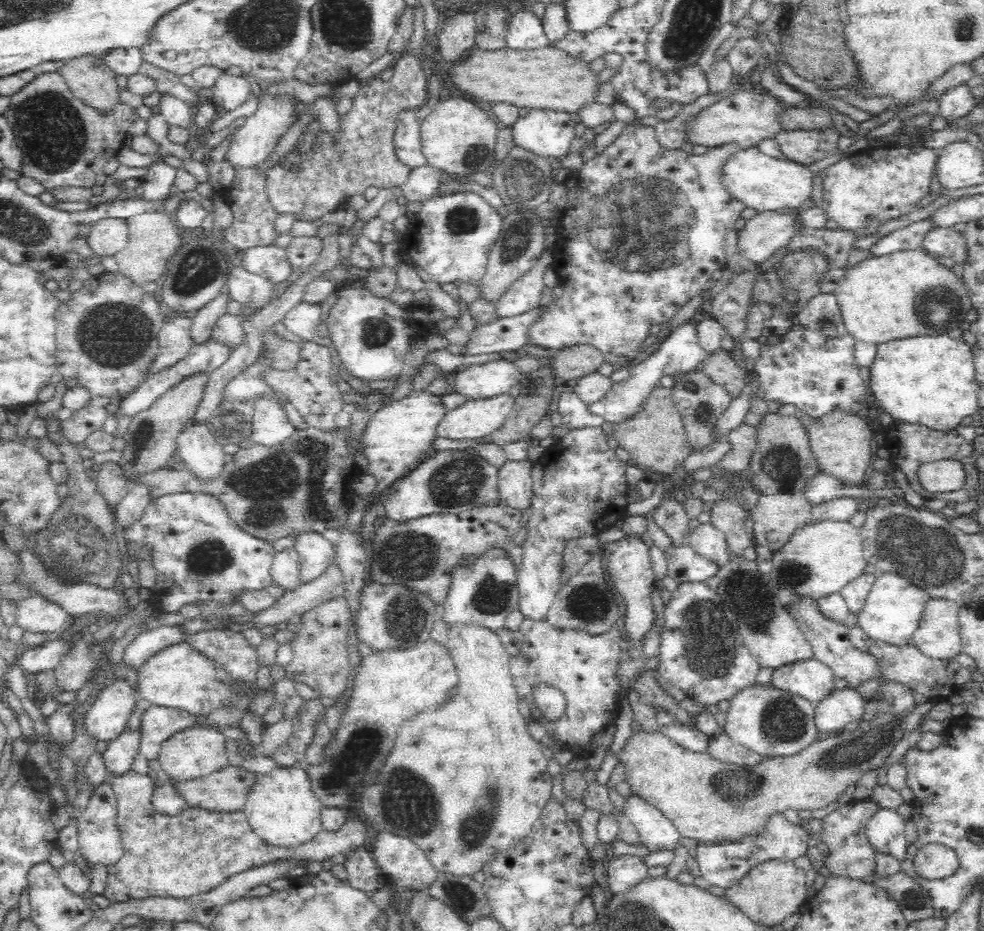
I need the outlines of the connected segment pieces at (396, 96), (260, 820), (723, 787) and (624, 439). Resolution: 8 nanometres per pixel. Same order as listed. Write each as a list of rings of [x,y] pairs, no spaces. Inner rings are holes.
[[[404,54],[400,60],[393,64],[394,75],[389,81],[382,81],[379,77],[359,81],[358,92],[352,98],[352,108],[348,112],[337,114],[336,129],[330,131],[321,128],[321,123],[314,116],[306,120],[302,134],[294,144],[293,150],[286,152],[276,162],[274,171],[265,173],[264,186],[268,201],[277,216],[292,216],[295,221],[310,222],[321,219],[329,212],[336,212],[346,208],[351,196],[363,194],[368,186],[392,188],[403,185],[409,177],[410,168],[400,163],[394,155],[392,147],[392,134],[399,115],[406,109],[415,109],[423,106],[429,97],[427,80],[420,69],[418,58],[412,54]],[[311,138],[309,147],[304,140]]]
[[[276,767],[264,774],[254,773],[241,811],[254,833],[268,844],[300,844],[321,832],[324,806],[312,787],[311,776],[300,767]]]
[[[914,707],[906,709],[904,713],[884,712],[872,718],[862,719],[852,727],[831,733],[825,740],[817,739],[797,754],[768,757],[766,762],[749,770],[720,763],[720,760],[713,759],[709,754],[689,752],[678,745],[672,737],[660,733],[659,730],[648,732],[641,729],[640,732],[634,732],[626,738],[617,756],[620,764],[624,766],[624,780],[630,786],[632,794],[662,811],[682,837],[696,841],[732,839],[756,832],[765,824],[770,812],[783,812],[789,807],[796,811],[824,808],[836,801],[838,795],[850,784],[855,784],[866,772],[884,768],[886,758],[906,736],[906,730],[902,725],[906,716],[913,711]]]
[[[660,385],[652,386],[650,392],[640,400],[640,404],[636,406],[633,412],[628,416],[624,416],[621,420],[612,423],[613,438],[618,442],[620,448],[624,448],[629,452],[631,463],[640,466],[645,470],[651,470],[656,474],[668,477],[671,473],[680,473],[683,460],[690,455],[691,445],[684,435],[684,427],[682,427],[682,417],[678,412],[672,398],[672,388],[666,388]]]

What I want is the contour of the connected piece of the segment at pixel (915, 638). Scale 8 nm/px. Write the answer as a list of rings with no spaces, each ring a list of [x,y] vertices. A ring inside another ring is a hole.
[[[939,598],[924,604],[911,640],[926,656],[948,660],[962,653],[958,608],[957,602]]]

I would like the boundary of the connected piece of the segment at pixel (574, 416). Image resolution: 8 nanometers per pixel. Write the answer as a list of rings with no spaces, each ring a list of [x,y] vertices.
[[[557,381],[553,390],[556,391],[554,400],[558,402],[559,412],[563,417],[562,422],[567,425],[569,430],[601,426],[605,421],[600,416],[586,410],[584,401],[572,386],[566,386],[562,381]]]

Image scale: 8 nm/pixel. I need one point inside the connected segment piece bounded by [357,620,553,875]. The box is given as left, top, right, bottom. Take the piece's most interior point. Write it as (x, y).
(460, 782)

